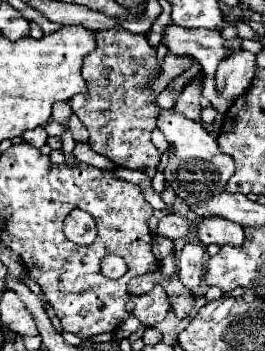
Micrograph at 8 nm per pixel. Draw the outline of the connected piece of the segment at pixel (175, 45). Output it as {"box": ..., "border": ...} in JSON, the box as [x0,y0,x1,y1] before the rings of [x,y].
{"box":[162,26,242,114],"border":[[[166,26],[166,28],[164,28],[164,38],[162,38],[162,42],[168,46],[168,50],[170,50],[172,54],[176,54],[176,56],[188,54],[188,56],[194,56],[198,62],[202,62],[202,70],[204,70],[205,74],[202,95],[209,100],[215,110],[225,114],[232,105],[232,102],[227,100],[226,105],[225,99],[218,96],[214,75],[218,64],[220,64],[224,58],[228,58],[230,54],[242,50],[242,38],[236,36],[236,38],[232,38],[232,40],[224,40],[224,38],[220,36],[220,32],[216,32],[216,30],[182,30],[180,26]]]}

